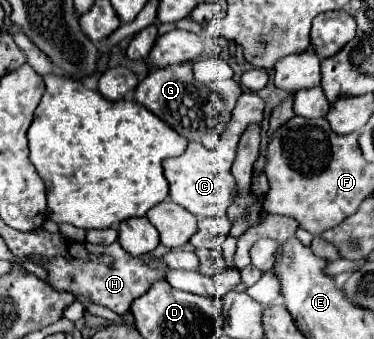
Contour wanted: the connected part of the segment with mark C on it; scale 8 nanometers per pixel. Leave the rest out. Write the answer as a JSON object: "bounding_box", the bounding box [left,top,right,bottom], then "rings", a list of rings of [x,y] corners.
{"bounding_box":[164,92,264,232],"rings":[[[242,92],[238,102],[236,102],[236,106],[234,106],[234,110],[232,110],[230,122],[224,128],[224,134],[220,134],[220,142],[218,142],[216,150],[208,150],[208,148],[200,146],[200,142],[190,142],[182,156],[166,158],[164,160],[164,174],[166,174],[166,180],[170,184],[170,197],[168,196],[166,200],[172,200],[172,202],[180,204],[182,208],[186,208],[188,212],[192,212],[196,216],[196,232],[198,232],[198,220],[200,218],[204,218],[204,216],[224,218],[226,216],[226,208],[234,202],[234,188],[236,188],[236,184],[234,184],[234,178],[230,174],[230,166],[234,162],[238,140],[244,134],[244,130],[248,130],[250,124],[262,124],[262,118],[264,118],[264,100],[258,94],[254,94],[254,92]]]}

